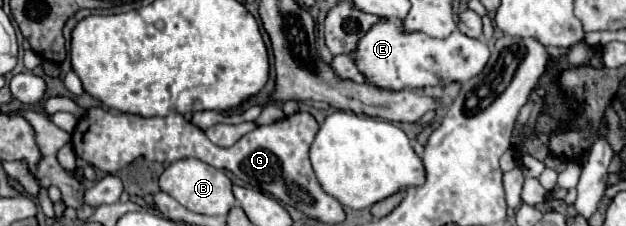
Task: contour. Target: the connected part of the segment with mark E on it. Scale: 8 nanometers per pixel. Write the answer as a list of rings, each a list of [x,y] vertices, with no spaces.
[[[382,19],[358,41],[350,57],[370,85],[388,91],[402,91],[470,81],[484,69],[488,53],[488,45],[484,41],[470,39],[458,29],[446,39],[434,39],[422,31],[404,31],[404,23],[400,19]]]

